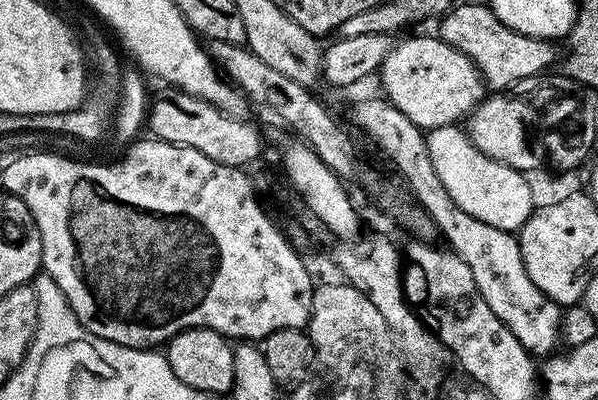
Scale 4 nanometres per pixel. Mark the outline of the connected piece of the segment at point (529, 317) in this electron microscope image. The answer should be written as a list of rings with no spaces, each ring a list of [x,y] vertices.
[[[384,97],[363,99],[353,110],[353,122],[363,133],[369,134],[370,140],[397,165],[409,185],[408,193],[435,223],[438,235],[449,241],[446,242],[448,249],[459,255],[467,268],[471,268],[475,288],[479,288],[479,296],[487,300],[487,308],[491,308],[491,312],[495,312],[495,316],[499,316],[499,320],[503,320],[503,324],[515,332],[515,340],[519,340],[519,344],[523,344],[530,354],[552,355],[558,349],[557,342],[559,346],[563,338],[563,310],[543,292],[539,292],[539,288],[535,288],[535,280],[527,276],[518,235],[491,224],[483,224],[483,220],[475,220],[475,216],[463,212],[463,208],[451,200],[447,188],[443,188],[443,180],[439,180],[435,172],[435,164],[431,162],[431,152],[425,143],[426,131],[408,116],[403,116],[403,112],[399,112],[399,108],[395,108]]]

